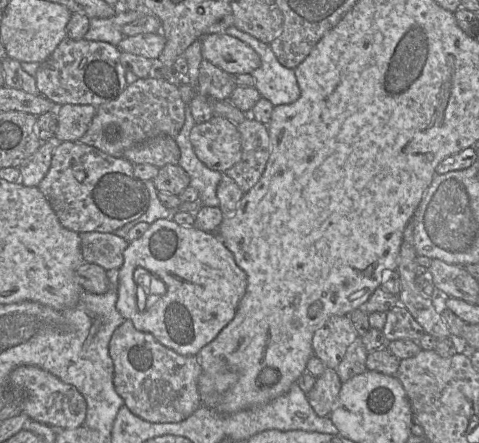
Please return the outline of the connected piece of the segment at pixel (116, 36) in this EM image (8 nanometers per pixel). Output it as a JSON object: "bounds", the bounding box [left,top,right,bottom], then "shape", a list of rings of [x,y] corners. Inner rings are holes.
{"bounds":[84,7,150,46],"shape":[[[117,7],[116,13],[112,17],[89,19],[89,29],[84,35],[84,38],[90,41],[108,42],[117,46],[124,38],[122,27],[145,14],[150,13],[140,13]]]}

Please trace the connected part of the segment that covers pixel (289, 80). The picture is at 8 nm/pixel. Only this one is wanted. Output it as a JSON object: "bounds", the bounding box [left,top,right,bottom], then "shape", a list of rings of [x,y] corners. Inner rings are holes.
{"bounds":[225,25,300,106],"shape":[[[234,25],[228,27],[225,34],[245,42],[258,53],[261,65],[251,75],[254,87],[263,98],[269,100],[273,106],[291,104],[299,98],[300,88],[294,70],[284,67],[278,61],[269,44],[237,29]]]}

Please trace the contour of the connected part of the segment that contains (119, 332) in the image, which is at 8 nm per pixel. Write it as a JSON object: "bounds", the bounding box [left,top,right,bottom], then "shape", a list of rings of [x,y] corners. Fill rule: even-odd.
{"bounds":[109,320,202,423],"shape":[[[128,320],[114,331],[109,342],[109,355],[114,365],[114,388],[124,405],[141,419],[151,423],[177,423],[187,419],[202,405],[198,387],[202,367],[196,355],[181,355],[167,348],[151,334],[138,331]]]}

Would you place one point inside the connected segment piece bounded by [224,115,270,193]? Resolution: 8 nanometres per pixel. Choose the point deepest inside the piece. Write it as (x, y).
(255, 144)

